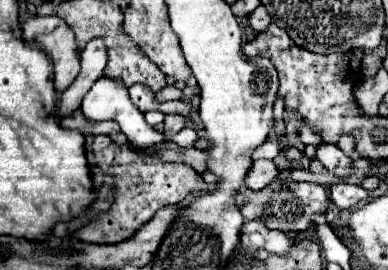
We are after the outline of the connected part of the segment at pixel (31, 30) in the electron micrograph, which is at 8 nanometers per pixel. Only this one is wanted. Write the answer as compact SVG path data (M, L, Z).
M32 16L22 26L24 38L38 42L54 62L54 86L62 94L80 72L80 56L74 32L58 16Z

